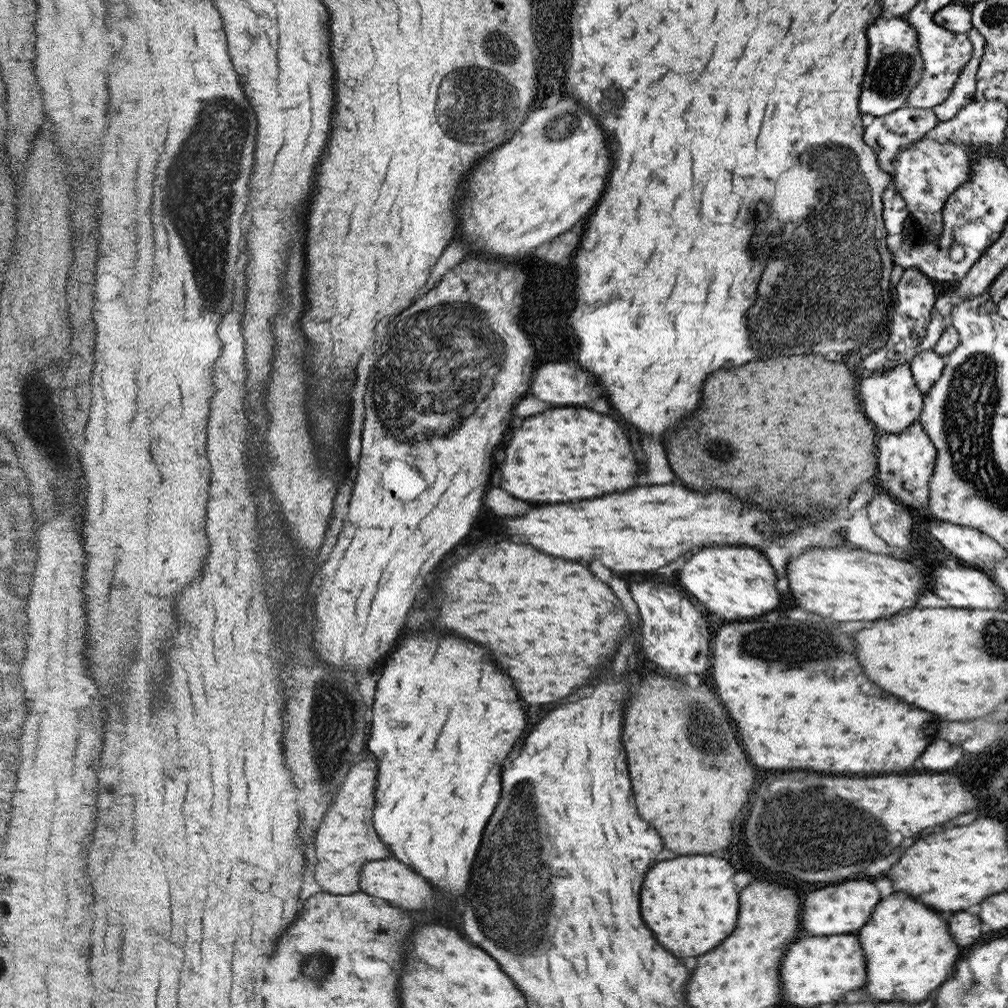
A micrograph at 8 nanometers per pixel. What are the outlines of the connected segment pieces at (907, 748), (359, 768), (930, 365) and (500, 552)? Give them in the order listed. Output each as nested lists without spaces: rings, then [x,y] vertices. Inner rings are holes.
[[[780,618],[776,622],[762,620],[762,622],[742,622],[742,624],[736,622],[736,624],[722,626],[714,638],[714,660],[711,665],[716,690],[718,694],[722,694],[722,702],[730,706],[730,714],[734,714],[734,720],[738,720],[738,730],[742,730],[742,742],[746,742],[746,752],[750,754],[750,758],[754,758],[754,764],[762,768],[770,768],[770,770],[772,768],[776,770],[806,768],[806,770],[816,770],[816,772],[834,772],[834,774],[840,772],[844,776],[856,776],[856,774],[866,774],[866,772],[900,772],[900,770],[912,768],[918,756],[926,750],[930,742],[936,740],[936,734],[938,734],[940,718],[936,714],[930,714],[916,706],[908,706],[896,696],[882,692],[882,688],[878,688],[872,680],[868,680],[868,676],[862,672],[862,666],[856,658],[852,636],[836,630],[832,620],[802,622],[802,620]]]
[[[369,757],[356,764],[354,770],[346,779],[346,786],[341,788],[338,804],[330,810],[322,830],[315,838],[314,846],[318,863],[315,867],[314,879],[332,894],[354,894],[360,892],[362,886],[362,868],[372,860],[390,858],[390,850],[386,842],[380,838],[375,825],[375,810],[377,809],[377,792],[381,777],[381,766],[378,758]]]
[[[934,350],[916,353],[910,359],[909,367],[912,370],[914,380],[922,394],[925,395],[944,372],[946,359]]]
[[[514,542],[486,546],[480,552],[474,550],[468,558],[458,562],[456,568],[452,566],[448,578],[442,580],[440,590],[444,592],[444,610],[440,604],[438,616],[432,624],[438,624],[448,632],[462,634],[462,638],[482,642],[482,646],[490,646],[490,650],[494,650],[494,658],[498,658],[498,662],[502,662],[502,666],[518,678],[522,700],[530,704],[556,702],[584,686],[592,674],[618,652],[628,624],[622,602],[588,568],[562,558],[552,558],[532,546],[520,546]]]

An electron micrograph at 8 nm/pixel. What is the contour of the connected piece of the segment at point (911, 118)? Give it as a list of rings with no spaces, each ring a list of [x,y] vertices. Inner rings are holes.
[[[904,106],[895,110],[892,114],[886,116],[878,116],[874,118],[874,122],[864,130],[864,143],[873,148],[877,154],[878,165],[880,169],[886,173],[894,175],[893,163],[895,158],[907,146],[914,141],[922,140],[922,137],[930,130],[933,130],[938,124],[938,119],[934,115],[933,108],[912,108]]]

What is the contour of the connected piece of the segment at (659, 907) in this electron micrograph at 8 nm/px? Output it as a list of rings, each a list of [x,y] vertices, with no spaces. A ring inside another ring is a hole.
[[[682,856],[658,862],[658,866],[650,870],[650,876],[646,876],[646,890],[642,890],[642,918],[646,918],[646,926],[650,926],[658,942],[662,942],[662,946],[666,946],[672,954],[678,954],[678,958],[710,952],[730,936],[738,922],[738,892],[732,882],[734,874],[736,870],[730,862],[714,856]]]

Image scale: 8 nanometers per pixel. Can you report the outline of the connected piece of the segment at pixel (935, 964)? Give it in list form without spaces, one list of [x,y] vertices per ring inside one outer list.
[[[894,892],[882,900],[878,914],[870,918],[870,926],[860,930],[860,938],[862,946],[866,946],[866,954],[870,954],[870,986],[866,986],[868,994],[862,990],[862,1000],[866,996],[884,1002],[906,1000],[916,1004],[926,1000],[932,988],[948,980],[946,976],[952,974],[960,956],[960,946],[952,940],[940,912],[930,910],[902,892]]]

